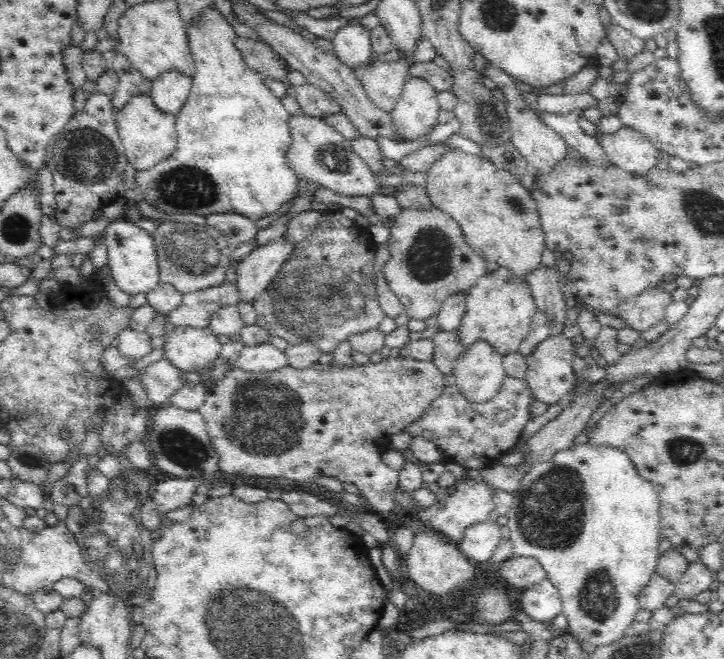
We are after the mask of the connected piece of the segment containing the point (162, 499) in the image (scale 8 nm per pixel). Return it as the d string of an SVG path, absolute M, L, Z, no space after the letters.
M178 477L164 479L154 482L150 496L159 512L166 514L171 510L178 510L191 504L191 498L199 485L198 482L201 481L201 479Z

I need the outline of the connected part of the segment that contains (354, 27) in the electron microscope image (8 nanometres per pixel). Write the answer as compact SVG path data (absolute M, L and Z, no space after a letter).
M356 20L351 25L342 26L331 40L336 57L351 69L370 63L374 57L370 33Z

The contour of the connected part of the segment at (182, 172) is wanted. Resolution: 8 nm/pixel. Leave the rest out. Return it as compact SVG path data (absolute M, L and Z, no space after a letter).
M206 8L196 24L186 24L186 30L196 72L189 97L177 114L178 144L166 160L148 170L136 172L136 192L142 194L142 200L168 214L208 216L218 212L236 212L256 221L266 214L278 212L296 196L298 190L298 175L290 169L286 159L292 140L288 125L290 113L266 86L263 76L244 63L235 47L238 35L218 9Z

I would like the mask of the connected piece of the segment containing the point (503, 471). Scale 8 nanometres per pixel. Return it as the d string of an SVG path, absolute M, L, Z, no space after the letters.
M492 463L483 469L479 469L483 481L493 488L505 490L510 494L520 486L522 477L530 470L527 464L516 464L515 466L505 466L498 463Z

